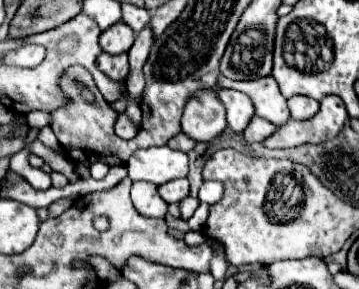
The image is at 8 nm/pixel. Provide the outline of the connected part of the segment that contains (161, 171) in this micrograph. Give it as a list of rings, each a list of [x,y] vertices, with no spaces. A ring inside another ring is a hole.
[[[166,145],[138,149],[126,163],[132,181],[148,181],[164,185],[172,179],[188,175],[188,155]]]

